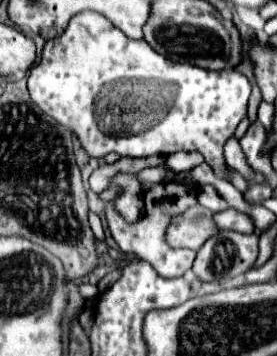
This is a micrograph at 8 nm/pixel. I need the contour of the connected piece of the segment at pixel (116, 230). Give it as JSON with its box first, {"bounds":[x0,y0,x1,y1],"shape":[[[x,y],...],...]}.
{"bounds":[106,183,196,277],"shape":[[[162,183],[162,185],[154,185],[152,189],[148,189],[144,193],[144,219],[140,219],[140,223],[124,223],[124,219],[120,219],[120,215],[116,215],[116,211],[112,211],[112,203],[106,205],[106,217],[108,217],[108,225],[110,225],[110,233],[114,237],[114,241],[118,243],[118,247],[124,253],[132,253],[136,255],[140,261],[148,261],[158,275],[162,277],[180,277],[184,275],[194,259],[196,259],[196,251],[192,249],[172,249],[168,247],[168,243],[164,241],[164,227],[168,225],[168,219],[172,219],[174,215],[184,213],[188,207],[196,205],[196,189],[184,183]]]}

